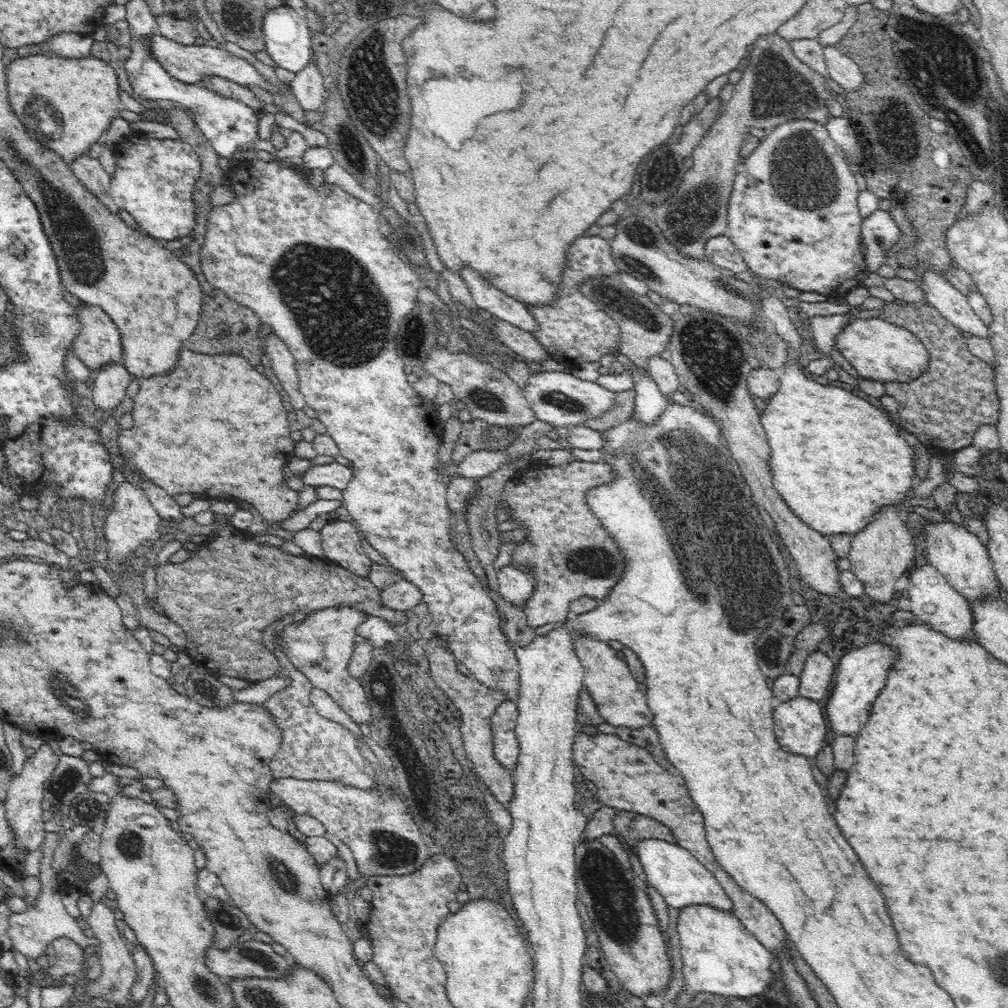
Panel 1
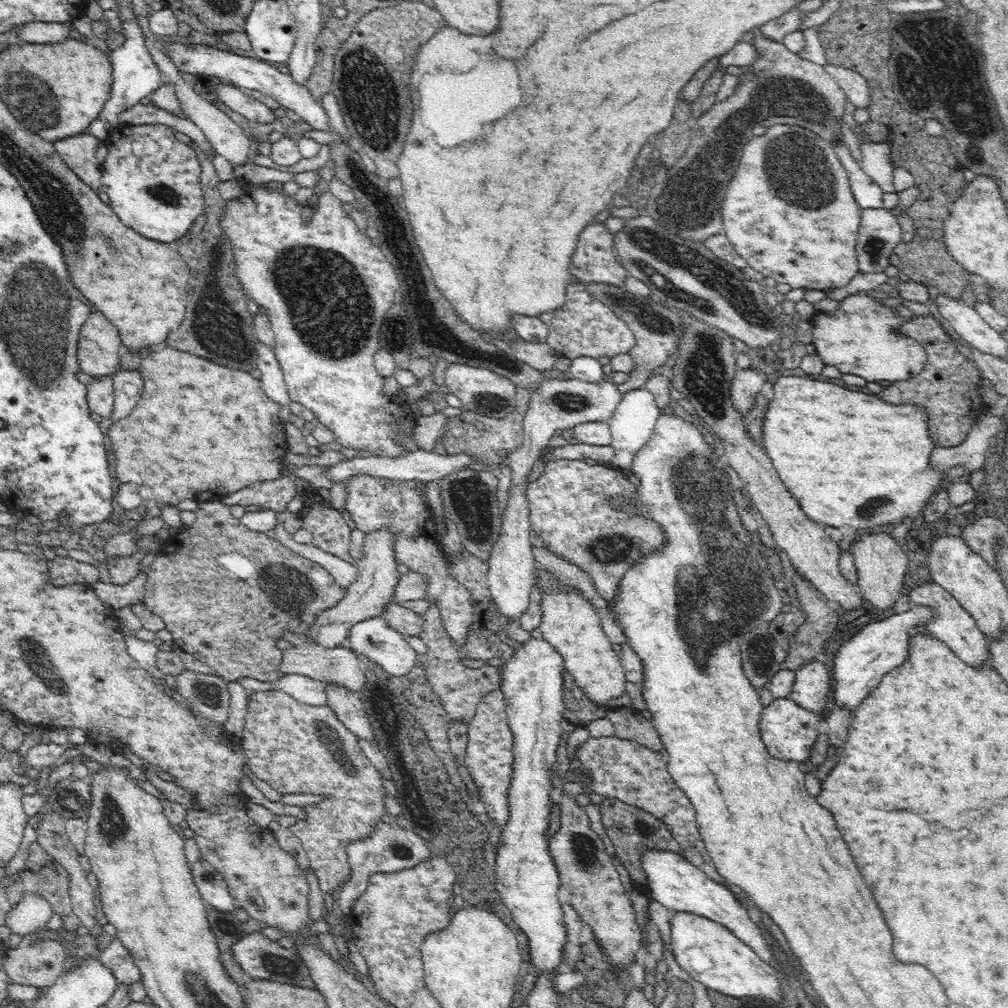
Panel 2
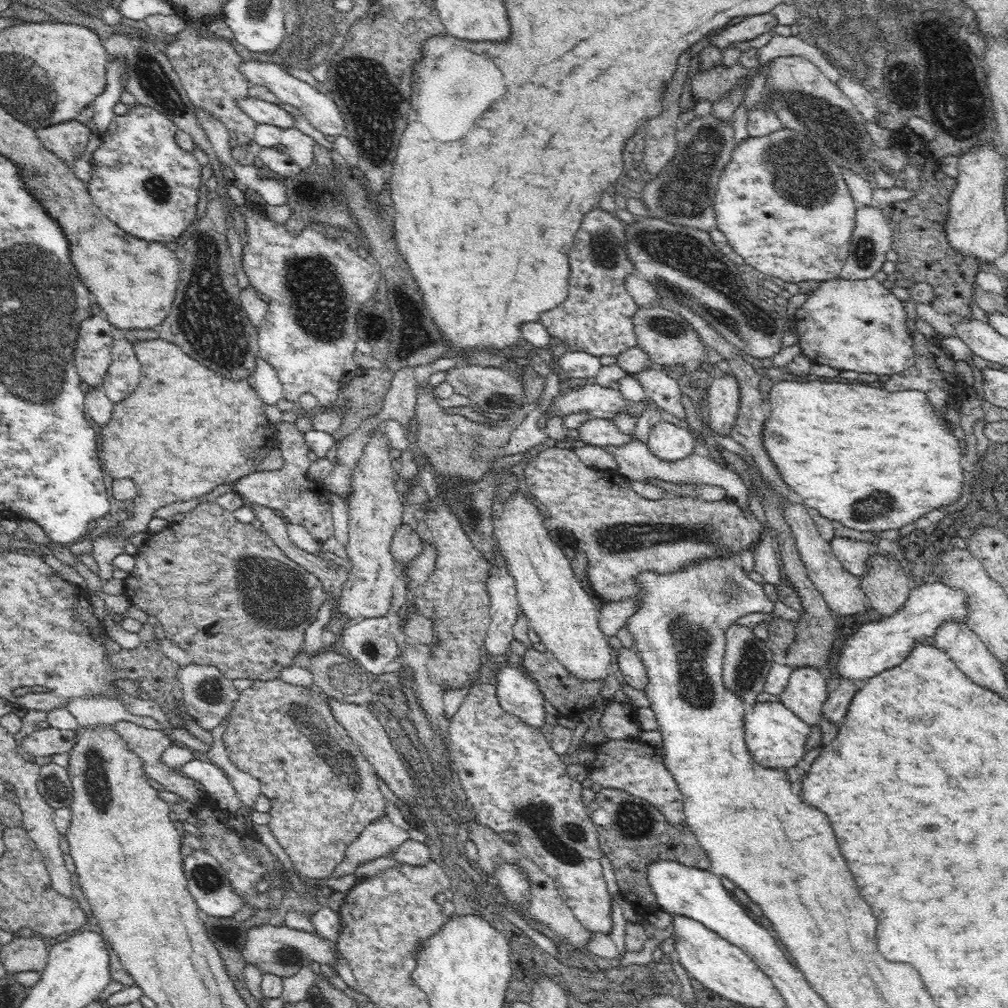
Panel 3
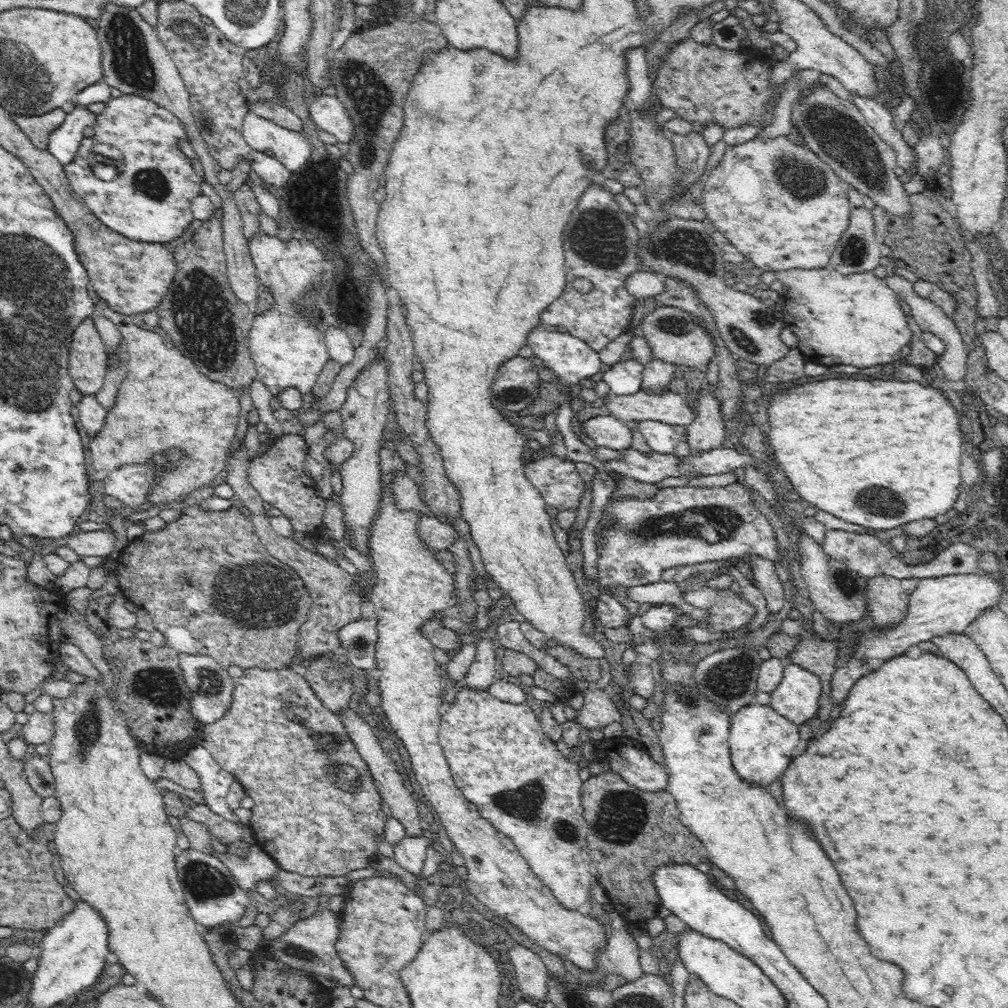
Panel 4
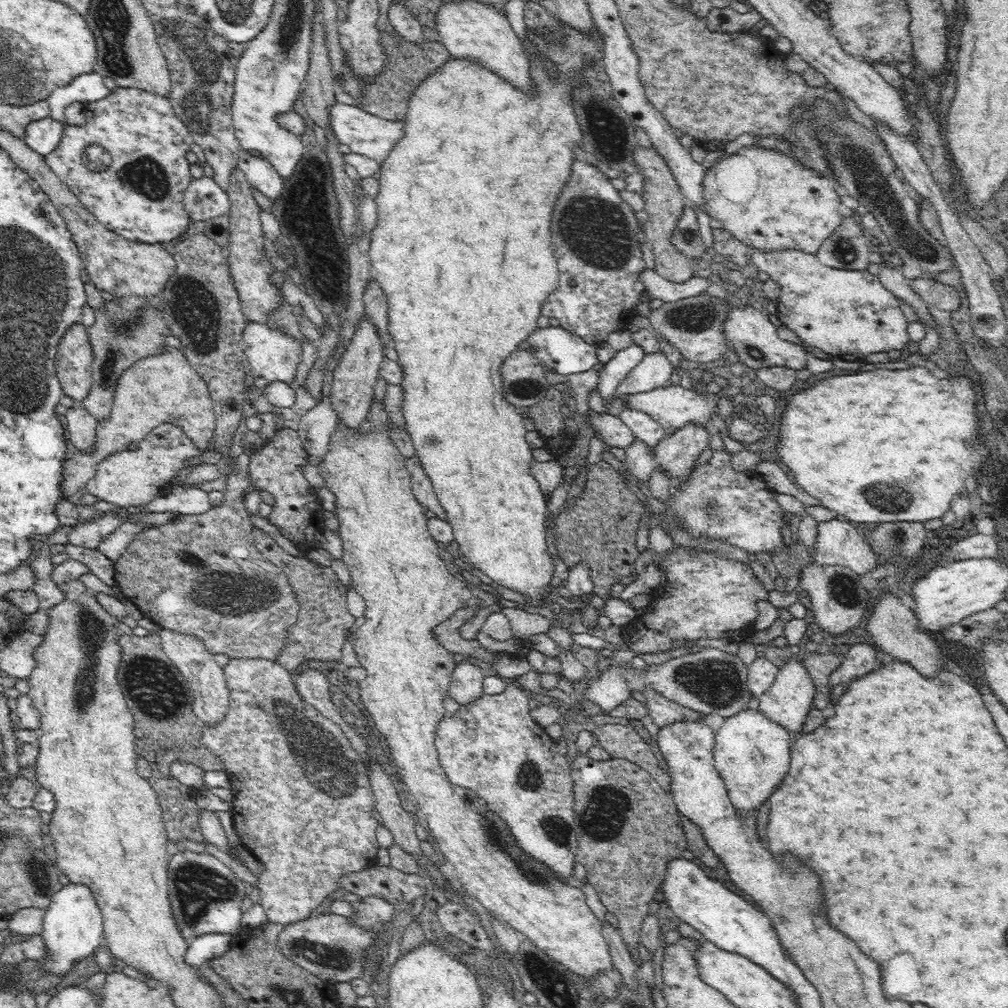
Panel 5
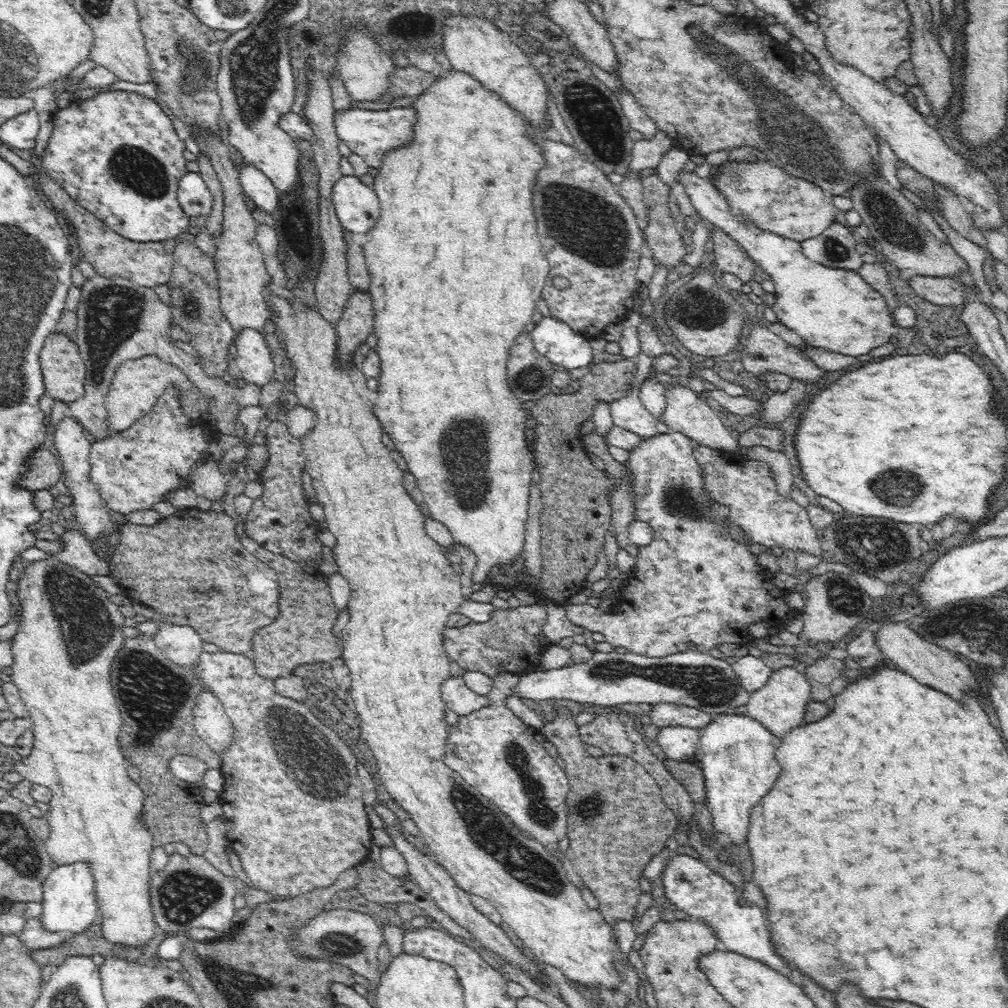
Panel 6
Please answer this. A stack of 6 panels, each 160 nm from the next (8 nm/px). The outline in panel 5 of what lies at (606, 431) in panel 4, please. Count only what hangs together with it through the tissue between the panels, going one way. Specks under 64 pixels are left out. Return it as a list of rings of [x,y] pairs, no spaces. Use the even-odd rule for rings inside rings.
[[[588,410],[584,416],[595,432],[590,444],[590,454],[594,460],[606,451],[606,446],[625,449],[635,442],[634,433],[619,416],[604,413],[604,410]]]

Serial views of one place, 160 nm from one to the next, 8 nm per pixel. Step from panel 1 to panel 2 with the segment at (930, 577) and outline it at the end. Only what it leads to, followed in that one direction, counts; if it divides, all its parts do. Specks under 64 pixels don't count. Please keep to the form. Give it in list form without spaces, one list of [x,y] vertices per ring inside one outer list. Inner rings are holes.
[[[933,581],[922,582],[922,584],[911,589],[905,599],[914,603],[922,603],[922,607],[928,607],[934,613],[930,621],[926,622],[927,632],[930,632],[932,638],[936,638],[949,646],[955,656],[962,658],[970,666],[990,663],[989,642],[986,640],[988,636],[975,624],[974,617],[948,591],[942,589],[942,586]]]

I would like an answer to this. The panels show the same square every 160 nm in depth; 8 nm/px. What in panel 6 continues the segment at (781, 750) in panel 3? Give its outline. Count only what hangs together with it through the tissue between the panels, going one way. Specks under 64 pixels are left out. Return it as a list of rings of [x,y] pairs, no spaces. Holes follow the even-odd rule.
[[[724,714],[713,717],[713,721],[700,729],[702,746],[702,770],[706,778],[706,798],[712,812],[714,828],[728,834],[734,844],[746,840],[750,826],[750,806],[774,786],[774,774],[778,774],[778,762],[774,758],[776,738],[761,722],[747,714]]]

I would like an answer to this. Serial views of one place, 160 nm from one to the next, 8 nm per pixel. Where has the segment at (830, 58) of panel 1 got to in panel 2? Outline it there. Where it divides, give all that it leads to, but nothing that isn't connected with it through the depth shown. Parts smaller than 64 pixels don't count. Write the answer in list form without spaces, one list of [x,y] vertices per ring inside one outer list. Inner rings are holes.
[[[826,63],[824,68],[836,79],[840,88],[844,89],[852,104],[859,106],[860,109],[868,108],[871,102],[869,86],[867,80],[859,72],[832,63]]]

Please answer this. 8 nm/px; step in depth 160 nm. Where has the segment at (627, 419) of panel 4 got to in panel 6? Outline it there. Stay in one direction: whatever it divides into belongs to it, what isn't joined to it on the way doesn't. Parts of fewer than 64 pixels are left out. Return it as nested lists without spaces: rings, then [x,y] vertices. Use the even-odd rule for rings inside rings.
[[[668,386],[664,389],[666,406],[660,414],[659,421],[668,425],[673,431],[685,434],[692,441],[720,452],[734,452],[739,448],[736,434],[730,433],[724,426],[724,419],[708,405],[706,392],[696,392],[687,386]]]

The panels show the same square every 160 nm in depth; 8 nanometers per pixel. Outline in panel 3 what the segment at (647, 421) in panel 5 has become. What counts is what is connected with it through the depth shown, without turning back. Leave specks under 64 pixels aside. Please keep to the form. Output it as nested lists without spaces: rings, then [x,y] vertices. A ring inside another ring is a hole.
[[[664,420],[650,429],[648,441],[645,444],[651,454],[663,462],[682,462],[690,458],[696,448],[694,435],[687,426]]]

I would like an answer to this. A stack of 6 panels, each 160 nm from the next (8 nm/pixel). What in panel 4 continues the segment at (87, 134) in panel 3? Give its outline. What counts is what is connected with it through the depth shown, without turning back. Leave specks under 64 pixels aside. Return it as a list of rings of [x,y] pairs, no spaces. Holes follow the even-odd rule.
[[[55,108],[35,116],[15,113],[12,115],[12,119],[39,149],[48,151],[50,133],[62,126],[66,116],[68,116],[68,112],[62,108]]]

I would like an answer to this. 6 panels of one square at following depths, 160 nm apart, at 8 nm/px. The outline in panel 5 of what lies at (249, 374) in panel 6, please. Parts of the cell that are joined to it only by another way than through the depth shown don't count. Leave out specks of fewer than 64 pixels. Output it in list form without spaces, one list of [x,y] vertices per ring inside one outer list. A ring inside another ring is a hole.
[[[248,322],[239,346],[254,376],[254,384],[264,390],[271,382],[291,384],[297,375],[297,368],[302,362],[302,342],[281,330],[270,328],[267,323]]]

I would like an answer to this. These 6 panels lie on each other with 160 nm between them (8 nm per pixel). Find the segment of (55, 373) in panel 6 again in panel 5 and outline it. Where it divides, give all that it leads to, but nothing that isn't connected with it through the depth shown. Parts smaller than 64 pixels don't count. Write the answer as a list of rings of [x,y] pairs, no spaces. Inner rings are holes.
[[[82,322],[74,323],[63,334],[55,354],[55,372],[61,389],[76,403],[90,394],[93,383],[93,348],[87,330]]]

